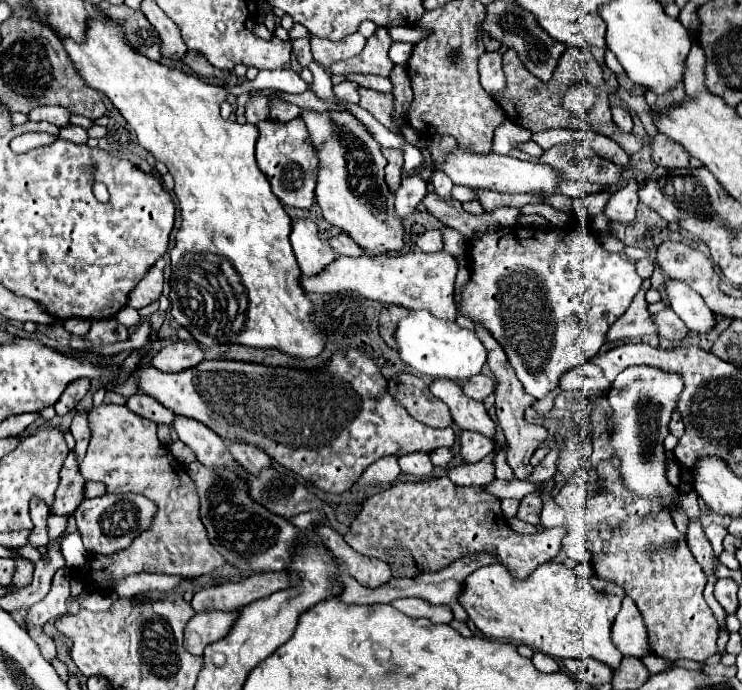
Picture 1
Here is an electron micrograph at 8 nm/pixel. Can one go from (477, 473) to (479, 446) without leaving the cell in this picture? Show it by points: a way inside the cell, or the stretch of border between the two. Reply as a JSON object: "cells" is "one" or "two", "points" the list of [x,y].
{"cells":"two","points":[[467,464],[473,464],[481,461],[481,459],[484,459],[489,453],[493,452],[493,449],[496,447],[496,445]]}

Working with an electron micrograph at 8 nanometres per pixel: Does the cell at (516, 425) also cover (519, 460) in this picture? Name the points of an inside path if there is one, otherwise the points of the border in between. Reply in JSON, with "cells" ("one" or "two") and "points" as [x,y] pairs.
{"cells":"one","points":[[517,447]]}

